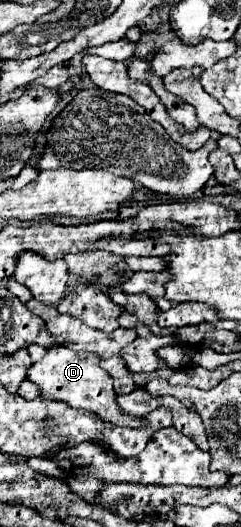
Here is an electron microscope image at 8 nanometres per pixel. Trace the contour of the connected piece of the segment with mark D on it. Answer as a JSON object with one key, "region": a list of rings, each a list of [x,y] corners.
{"region":[[[67,347],[47,349],[47,355],[29,369],[27,379],[39,387],[43,399],[63,401],[69,407],[79,407],[79,409],[91,411],[97,417],[101,417],[103,421],[113,423],[113,425],[131,425],[131,427],[143,425],[143,419],[131,417],[119,409],[119,405],[115,401],[117,393],[113,389],[113,379],[107,371],[101,369],[99,357],[95,353],[73,351]]]}

